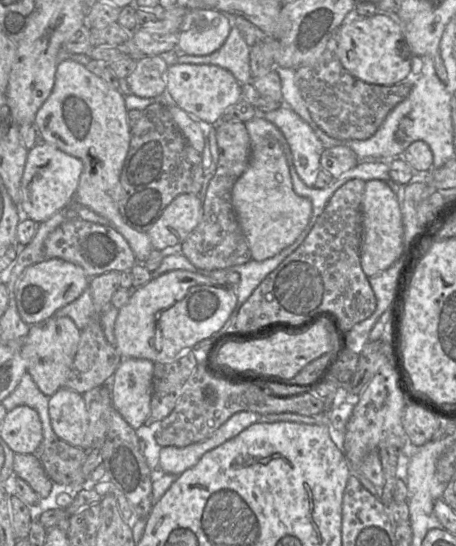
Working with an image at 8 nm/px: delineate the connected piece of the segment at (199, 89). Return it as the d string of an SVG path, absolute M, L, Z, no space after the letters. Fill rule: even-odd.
M174 64L166 74L166 94L196 119L217 125L225 111L243 98L241 85L231 72L216 65Z

